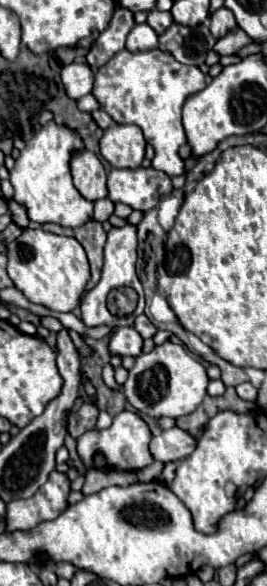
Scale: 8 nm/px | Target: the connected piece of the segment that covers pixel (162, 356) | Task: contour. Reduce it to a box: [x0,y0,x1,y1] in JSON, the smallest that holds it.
[124,342,208,418]

